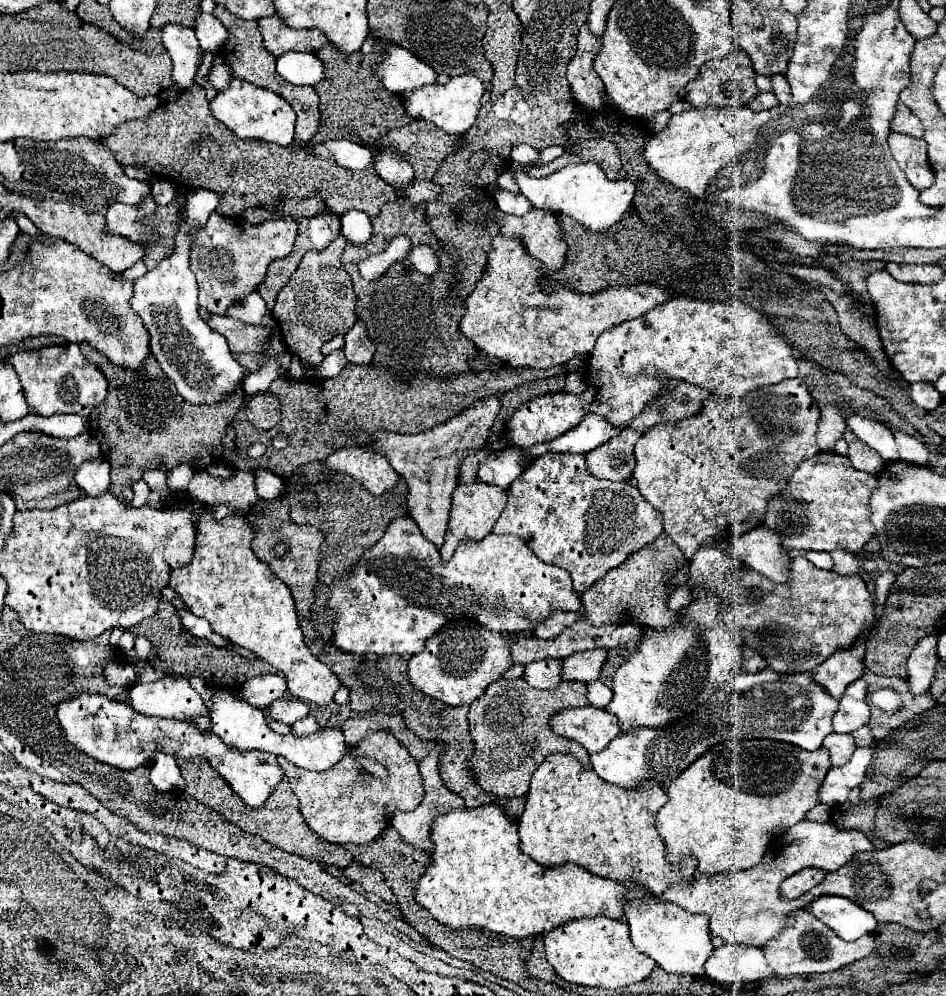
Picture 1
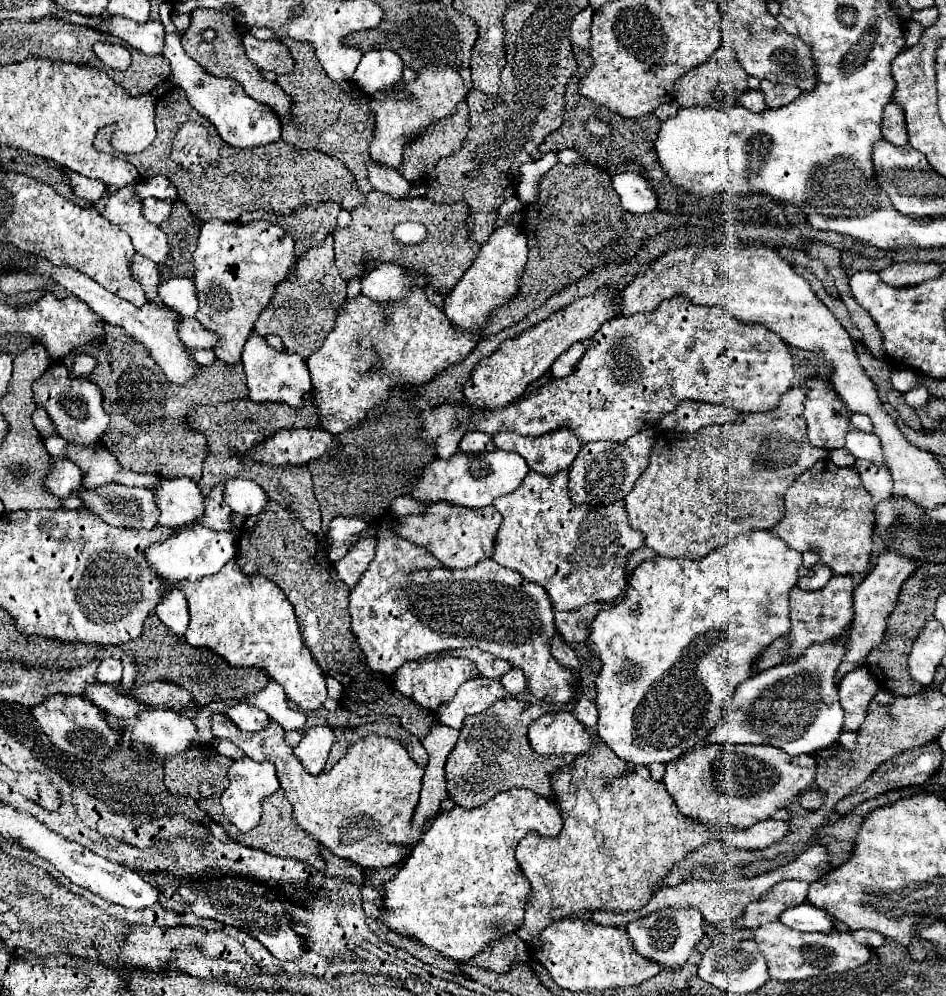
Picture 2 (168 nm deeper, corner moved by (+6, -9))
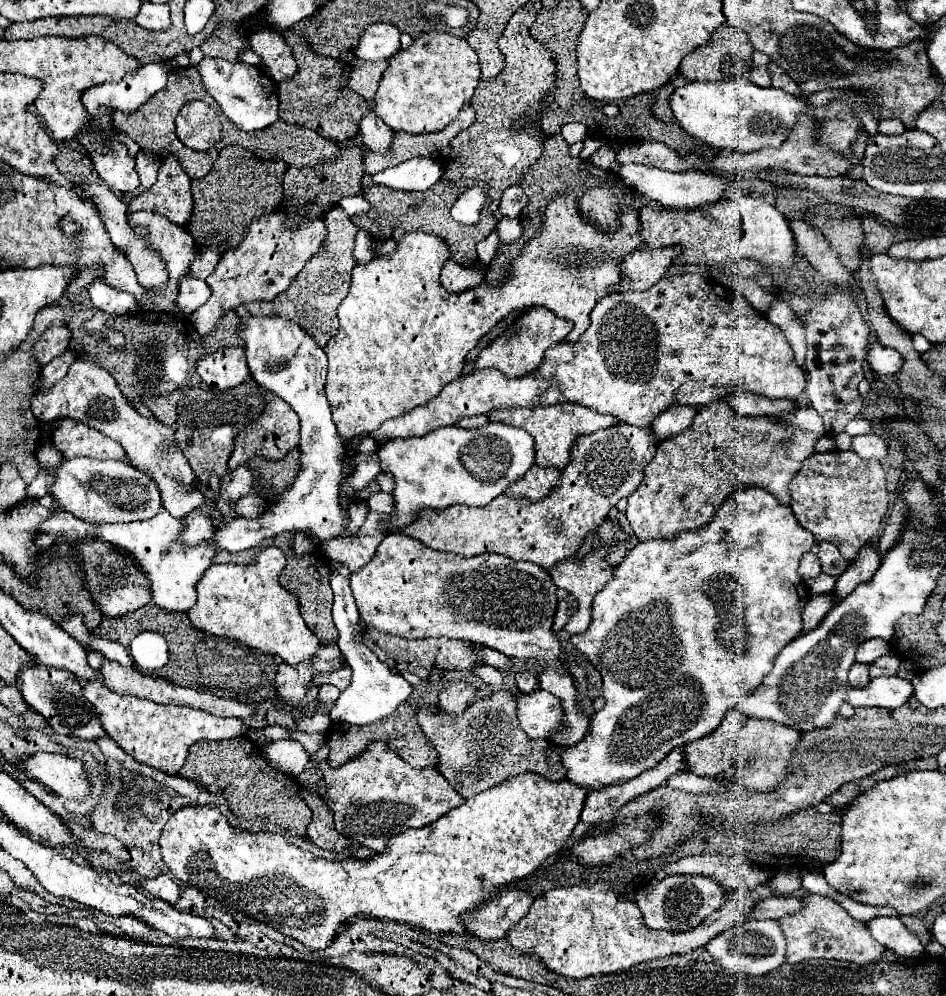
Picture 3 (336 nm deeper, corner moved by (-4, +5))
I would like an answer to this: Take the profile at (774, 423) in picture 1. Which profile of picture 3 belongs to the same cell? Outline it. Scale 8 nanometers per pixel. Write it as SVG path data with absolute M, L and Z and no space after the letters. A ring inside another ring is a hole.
M716 400L702 406L694 416L694 422L684 432L668 440L662 440L658 444L654 458L644 468L644 480L640 482L636 492L628 496L626 518L634 530L634 536L642 542L656 540L656 538L670 540L678 532L702 528L710 524L710 520L714 520L714 514L732 492L750 486L768 490L780 504L788 506L790 504L788 482L796 476L802 462L810 454L814 454L814 446L822 436L824 436L824 424L812 406L796 406L792 412L784 414L782 418L738 416L724 400Z

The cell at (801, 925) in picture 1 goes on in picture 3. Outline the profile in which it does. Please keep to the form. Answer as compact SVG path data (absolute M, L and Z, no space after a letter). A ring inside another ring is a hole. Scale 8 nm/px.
M810 894L804 900L806 900L806 908L802 908L802 912L782 916L778 920L788 942L786 948L788 964L798 964L810 958L832 958L832 960L868 964L868 962L876 962L882 956L884 946L872 938L864 922L852 918L838 902L818 894Z

